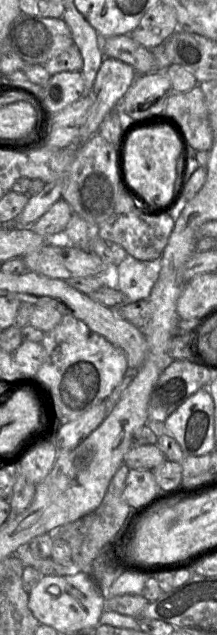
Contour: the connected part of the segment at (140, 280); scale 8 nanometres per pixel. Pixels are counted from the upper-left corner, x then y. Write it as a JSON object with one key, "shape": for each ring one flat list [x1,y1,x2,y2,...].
{"shape":[[127,256,114,270,112,282,125,297,125,302,148,299,158,278,159,261,145,262]]}

